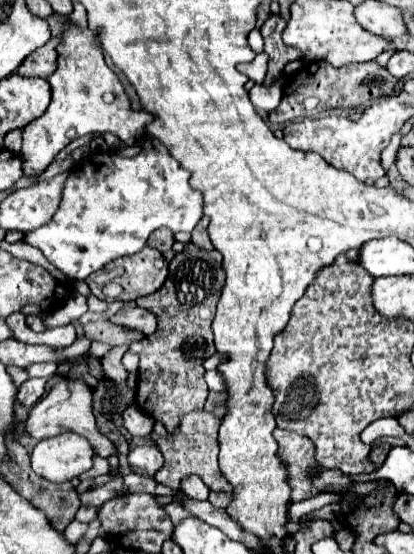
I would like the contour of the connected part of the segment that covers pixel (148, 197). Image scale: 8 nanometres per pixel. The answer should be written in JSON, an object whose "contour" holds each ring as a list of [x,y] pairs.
{"contour":[[[152,140],[152,146],[146,146],[134,158],[124,158],[116,150],[96,154],[92,152],[84,160],[80,160],[76,170],[72,168],[70,176],[66,178],[62,202],[54,212],[54,218],[46,226],[28,232],[24,240],[30,246],[40,248],[50,264],[56,266],[66,278],[86,280],[92,272],[100,270],[114,258],[140,252],[146,246],[148,236],[158,228],[170,228],[172,232],[192,232],[204,214],[202,194],[198,190],[192,190],[188,180],[190,172],[184,170],[180,162],[174,160],[158,140]]]}

